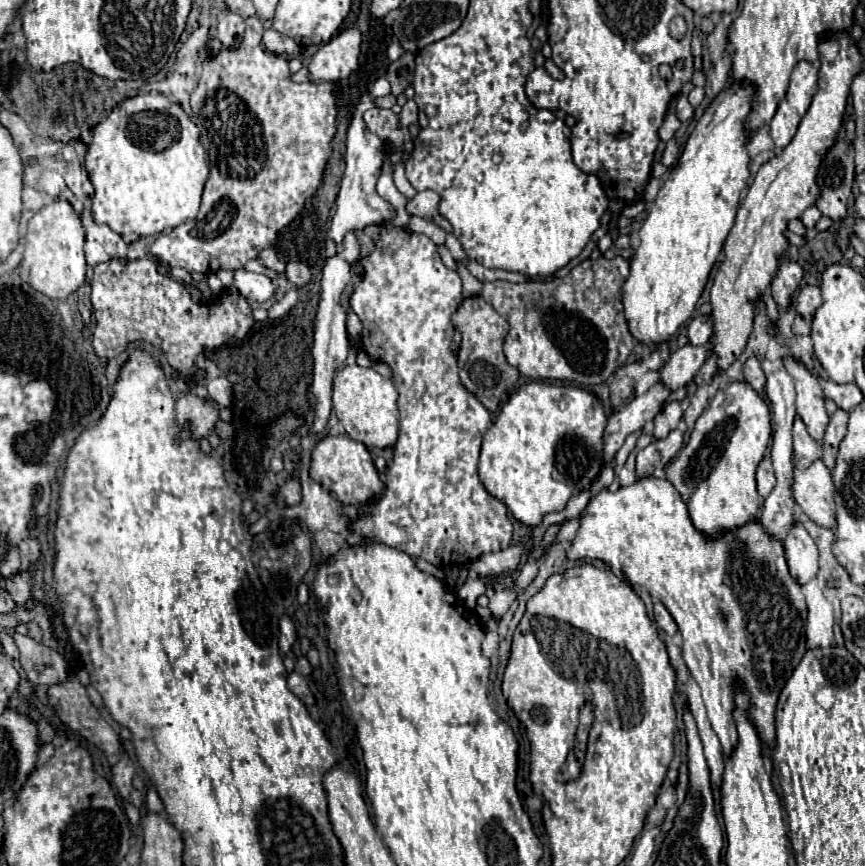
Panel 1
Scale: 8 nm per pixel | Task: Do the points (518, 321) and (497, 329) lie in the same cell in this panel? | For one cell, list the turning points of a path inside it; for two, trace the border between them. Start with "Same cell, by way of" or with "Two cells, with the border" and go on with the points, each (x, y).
Two cells, with the border (479, 295), (508, 322), (509, 333), (503, 344), (503, 352), (507, 362), (511, 366), (515, 366), (519, 370), (520, 375)

